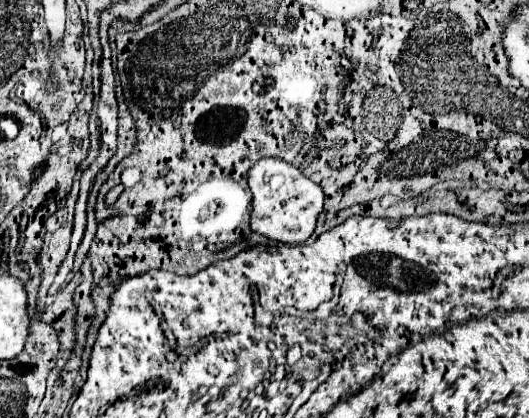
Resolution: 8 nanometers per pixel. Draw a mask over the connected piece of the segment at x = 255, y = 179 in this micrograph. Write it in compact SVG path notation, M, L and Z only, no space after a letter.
M263 158L249 170L249 188L253 192L253 232L287 244L303 244L313 234L325 196L322 188L301 174L299 168L279 158Z

